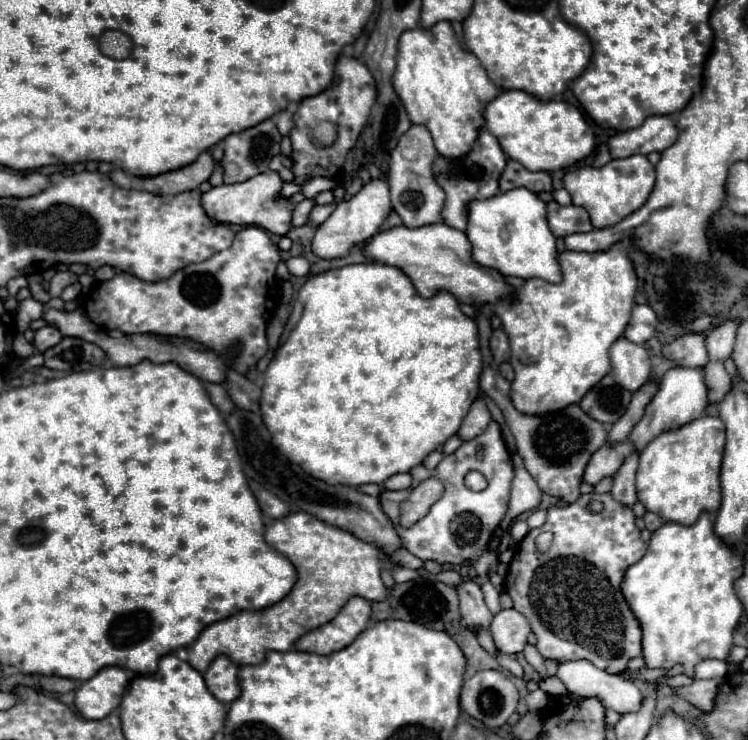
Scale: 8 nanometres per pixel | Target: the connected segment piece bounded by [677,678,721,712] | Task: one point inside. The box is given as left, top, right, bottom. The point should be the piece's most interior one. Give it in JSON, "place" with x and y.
{"place":[701,693]}

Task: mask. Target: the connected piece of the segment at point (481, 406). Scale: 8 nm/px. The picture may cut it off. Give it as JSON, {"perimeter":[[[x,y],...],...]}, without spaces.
{"perimeter":[[[477,398],[477,400],[473,402],[469,414],[463,418],[463,424],[461,424],[457,436],[459,436],[463,442],[467,442],[467,440],[483,434],[483,430],[485,430],[487,424],[489,424],[489,420],[491,420],[491,414],[489,414],[485,402],[483,402],[481,398]]]}

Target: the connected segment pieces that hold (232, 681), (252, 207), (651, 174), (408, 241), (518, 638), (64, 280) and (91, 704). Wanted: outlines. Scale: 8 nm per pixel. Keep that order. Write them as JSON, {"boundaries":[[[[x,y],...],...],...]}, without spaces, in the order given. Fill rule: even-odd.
{"boundaries":[[[[217,656],[203,678],[207,682],[207,688],[219,702],[231,704],[235,698],[239,698],[241,688],[237,680],[237,664],[233,664],[229,658]]],[[[257,174],[247,182],[239,184],[223,184],[211,188],[207,194],[201,196],[201,206],[205,214],[215,224],[233,224],[233,226],[261,226],[273,234],[287,234],[291,226],[291,206],[285,198],[273,200],[275,194],[281,192],[281,178],[279,174]]],[[[641,154],[611,160],[603,168],[577,168],[567,172],[563,178],[565,190],[571,194],[575,206],[583,206],[595,228],[607,228],[619,224],[623,218],[639,210],[647,202],[651,190],[655,188],[655,166]]],[[[443,222],[421,228],[397,226],[387,232],[379,232],[365,246],[365,256],[403,270],[423,298],[433,298],[437,292],[445,290],[463,304],[485,306],[499,302],[499,298],[511,298],[511,294],[515,294],[515,290],[497,270],[479,266],[471,258],[471,242],[467,234]]],[[[511,608],[511,610],[501,610],[493,618],[489,632],[491,632],[499,652],[519,654],[519,652],[523,652],[523,648],[527,644],[527,636],[529,636],[531,628],[529,628],[527,618]]],[[[57,272],[53,278],[51,278],[51,288],[49,288],[49,294],[53,296],[53,298],[57,298],[61,292],[63,292],[63,288],[65,286],[69,286],[69,284],[73,284],[77,280],[77,276],[73,274],[73,272]]],[[[119,666],[99,670],[75,692],[75,706],[79,714],[85,720],[101,720],[109,716],[119,706],[127,682],[127,672]]]]}

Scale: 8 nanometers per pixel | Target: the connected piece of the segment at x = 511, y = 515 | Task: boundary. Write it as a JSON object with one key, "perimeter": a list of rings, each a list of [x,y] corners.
{"perimeter":[[[513,454],[513,466],[515,466],[515,480],[511,486],[511,502],[509,502],[509,510],[501,522],[501,528],[507,530],[511,526],[511,522],[527,510],[535,510],[541,502],[541,490],[537,486],[537,482],[531,478],[531,474],[525,470],[523,466],[523,458],[519,458],[519,454]]]}

